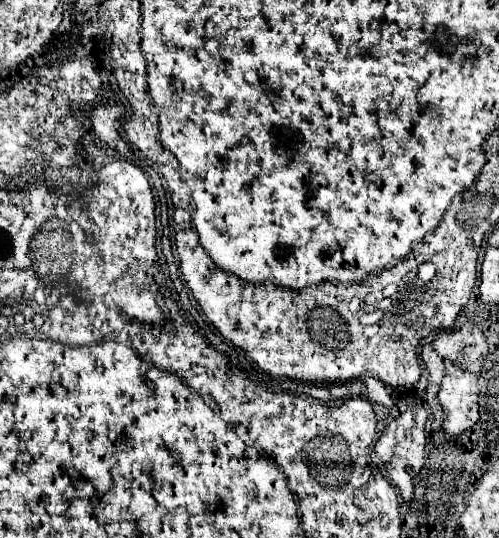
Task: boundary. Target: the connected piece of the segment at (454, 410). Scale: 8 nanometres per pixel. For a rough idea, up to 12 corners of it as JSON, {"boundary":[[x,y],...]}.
{"boundary":[[445,360],[443,430],[457,436],[479,414],[479,374]]}

